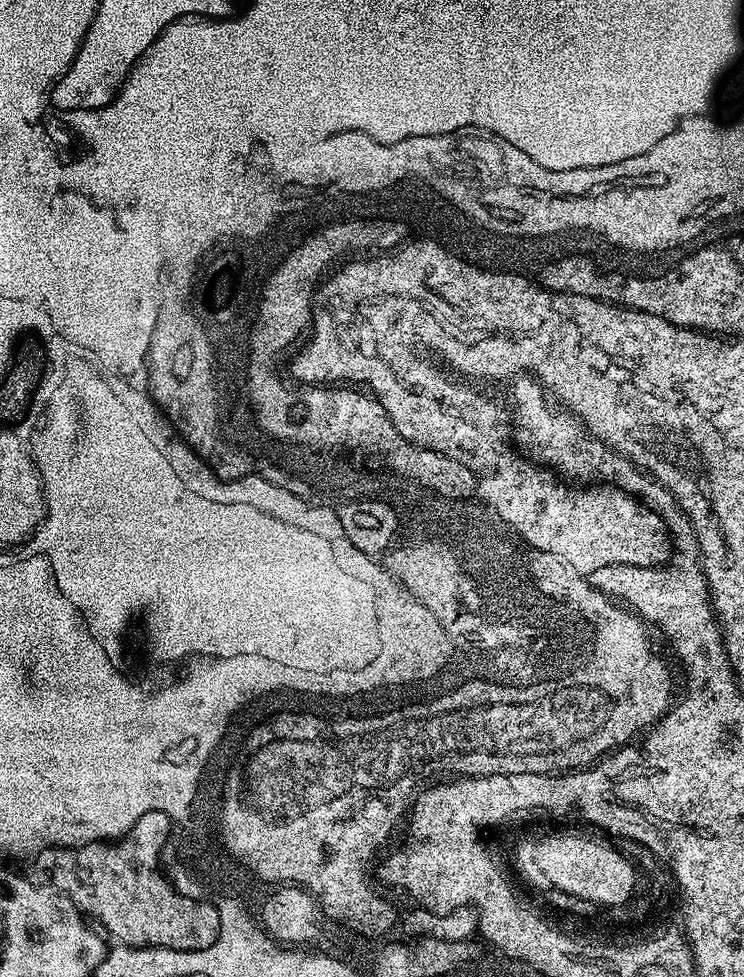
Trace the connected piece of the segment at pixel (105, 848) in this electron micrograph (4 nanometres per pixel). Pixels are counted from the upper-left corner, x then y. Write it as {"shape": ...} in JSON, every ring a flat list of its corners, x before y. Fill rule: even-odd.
{"shape":[[164,815,144,816,117,841,37,852,25,867,24,875,34,885,50,885,63,892,76,908,93,921,98,920,106,928,105,933,114,936,123,947,181,950,208,946,212,944,212,908,202,904,196,908,190,900,172,894,167,877,157,871,162,850,165,851,170,840,167,828]]}

